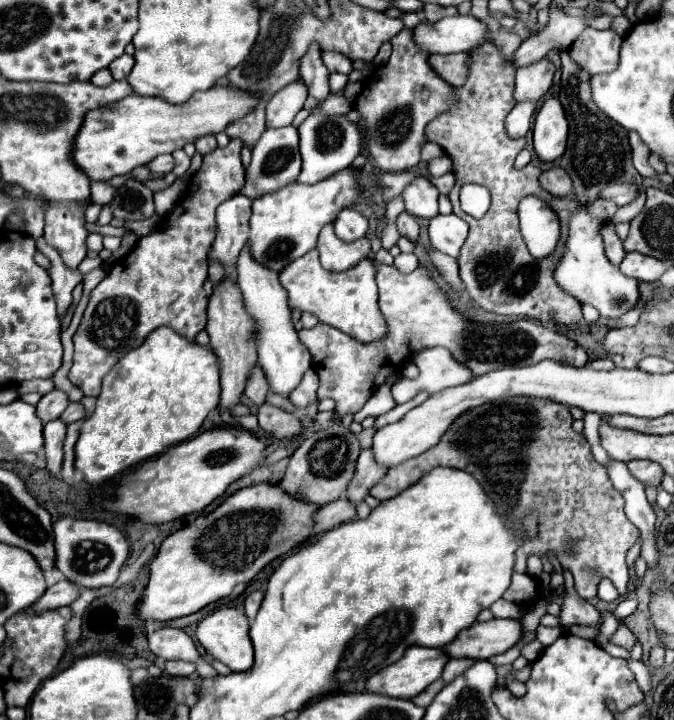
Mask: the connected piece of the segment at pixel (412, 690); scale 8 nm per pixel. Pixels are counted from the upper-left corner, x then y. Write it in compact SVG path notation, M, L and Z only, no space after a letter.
M412 646L408 648L408 652L404 652L404 656L396 662L390 664L388 668L384 668L384 672L378 672L376 676L372 676L364 690L366 692L376 692L376 694L386 694L386 696L394 696L394 698L412 698L416 694L420 694L428 684L432 684L434 680L440 678L446 662L448 662L448 654L444 652L444 648L420 648L420 646Z

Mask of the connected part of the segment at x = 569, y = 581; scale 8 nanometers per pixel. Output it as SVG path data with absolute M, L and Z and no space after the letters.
M570 570L562 572L564 576L564 586L566 586L566 596L560 612L562 626L572 626L572 624L584 624L584 626L600 626L600 612L588 602L576 596L574 590L574 579Z

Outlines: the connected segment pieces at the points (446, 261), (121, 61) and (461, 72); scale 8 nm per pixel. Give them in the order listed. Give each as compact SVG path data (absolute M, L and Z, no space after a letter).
M428 248L428 258L438 268L440 276L444 278L444 282L450 286L452 292L462 292L464 290L462 280L458 276L458 264L456 264L454 258L450 258L450 256L434 250L434 248Z
M128 54L120 56L118 60L114 60L114 62L108 66L108 70L110 70L112 76L114 76L114 80L124 80L124 78L130 74L132 68L134 68L134 58L128 56Z
M466 52L462 54L432 54L430 56L430 64L432 68L436 68L436 72L440 72L440 76L444 76L444 80L452 86L462 86L466 82L468 76L468 66L470 66L470 56Z

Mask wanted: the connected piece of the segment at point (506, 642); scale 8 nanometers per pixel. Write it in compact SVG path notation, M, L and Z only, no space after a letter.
M488 620L476 622L468 630L460 632L452 644L446 646L450 658L476 658L486 660L490 656L502 654L510 650L514 644L522 640L522 624L520 620Z

